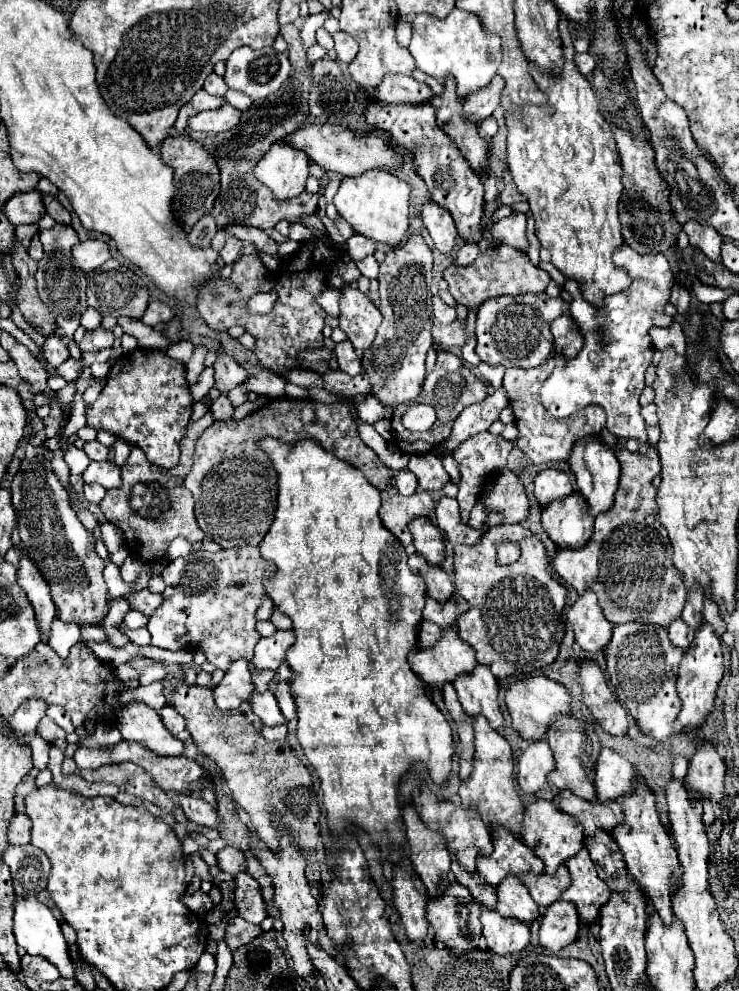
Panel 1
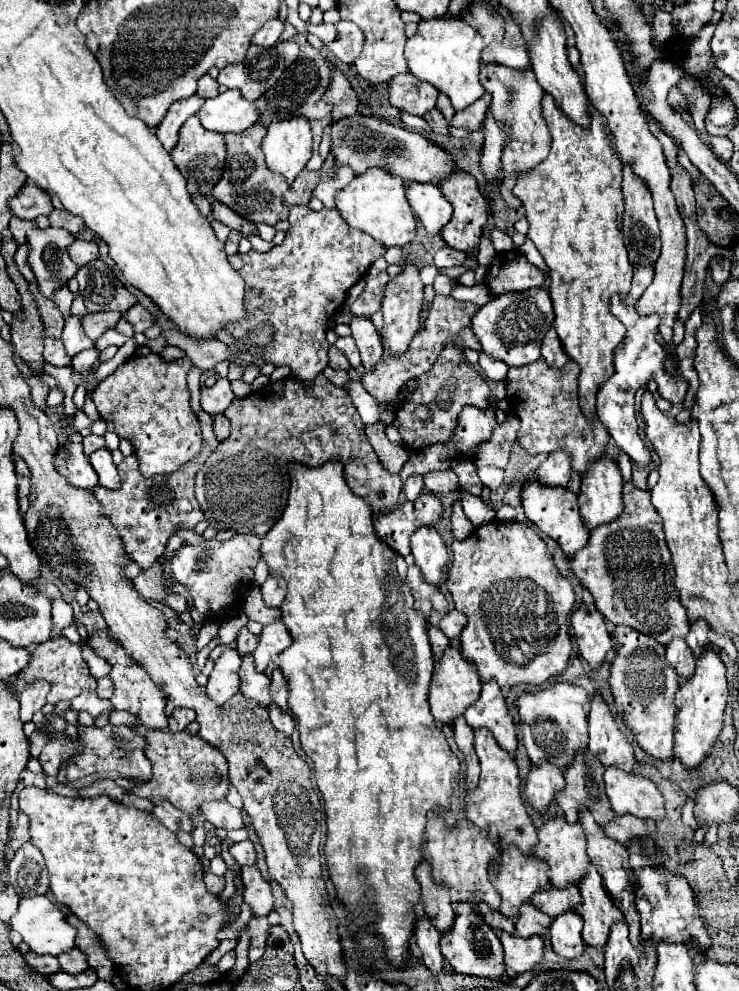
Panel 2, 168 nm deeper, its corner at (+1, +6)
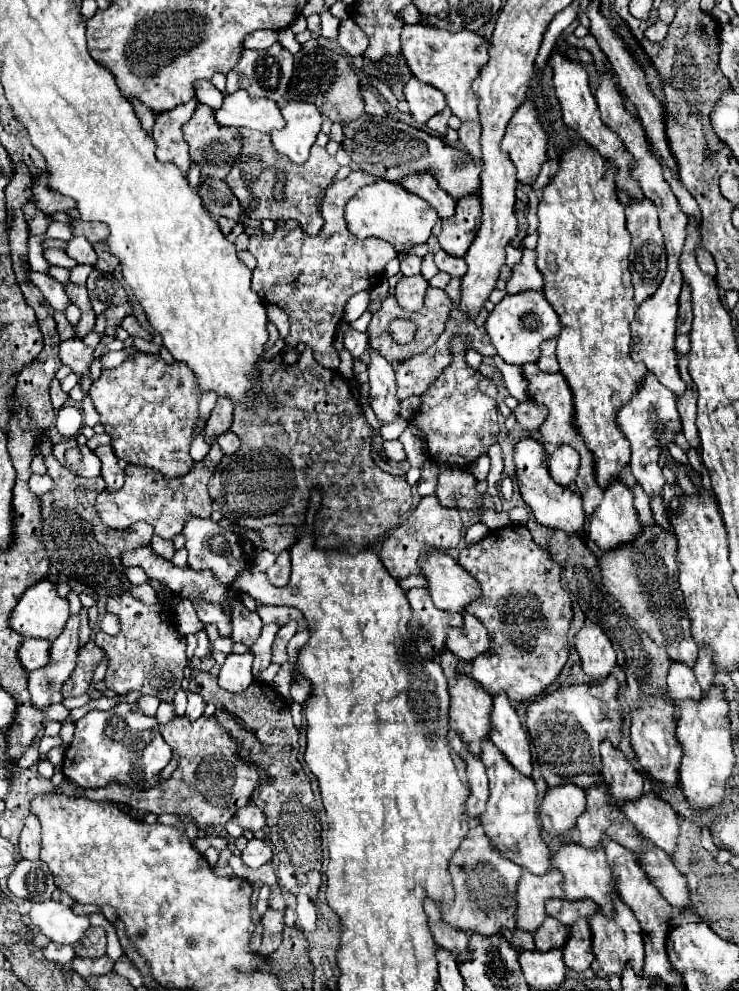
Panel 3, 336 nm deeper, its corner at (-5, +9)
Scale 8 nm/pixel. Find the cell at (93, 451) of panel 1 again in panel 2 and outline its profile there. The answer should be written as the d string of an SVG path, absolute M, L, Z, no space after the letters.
M90 434L82 440L82 446L84 446L84 454L90 456L94 450L98 448L104 448L104 436L96 436L96 434Z

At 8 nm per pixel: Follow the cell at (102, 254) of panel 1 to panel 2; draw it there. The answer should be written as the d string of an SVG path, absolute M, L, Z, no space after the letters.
M76 238L76 240L68 246L68 256L72 256L72 262L74 262L76 266L86 266L88 262L92 262L92 260L98 258L98 244Z

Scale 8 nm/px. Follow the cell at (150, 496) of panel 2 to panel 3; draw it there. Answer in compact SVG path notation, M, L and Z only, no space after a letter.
M214 439L206 459L198 461L186 477L174 479L174 481L154 473L152 469L142 469L138 465L128 465L124 469L124 475L126 475L124 487L118 489L118 491L102 491L96 499L96 511L102 519L102 523L110 529L128 529L134 521L148 521L150 525L154 525L154 533L158 537L172 539L174 535L178 535L182 531L186 517L190 517L190 515L210 517L212 499L206 491L206 485L208 485L208 479L210 479L212 471L218 465L218 461L222 459L222 455L224 453L222 453L218 441Z

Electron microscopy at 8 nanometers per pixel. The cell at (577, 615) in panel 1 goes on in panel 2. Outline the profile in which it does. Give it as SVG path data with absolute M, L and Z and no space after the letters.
M582 604L580 610L572 614L572 634L580 658L584 658L592 668L598 668L604 662L606 652L612 648L604 616L594 606Z

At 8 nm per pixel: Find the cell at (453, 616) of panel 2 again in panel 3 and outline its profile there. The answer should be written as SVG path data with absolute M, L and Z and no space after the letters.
M464 613L464 625L448 629L446 647L460 659L474 659L490 649L488 631L474 619L474 615Z

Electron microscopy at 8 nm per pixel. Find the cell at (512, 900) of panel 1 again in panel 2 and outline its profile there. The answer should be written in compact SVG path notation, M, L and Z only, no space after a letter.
M524 904L520 908L520 916L518 916L518 922L516 922L516 932L518 932L520 938L546 936L550 924L552 924L550 916L536 910L532 904Z

